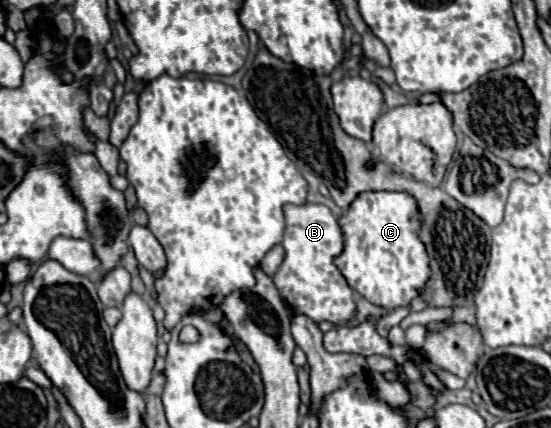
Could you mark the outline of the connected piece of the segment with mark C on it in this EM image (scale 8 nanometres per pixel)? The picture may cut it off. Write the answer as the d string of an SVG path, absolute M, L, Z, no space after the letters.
M361 192L339 218L339 226L343 232L343 252L335 258L335 266L347 284L385 310L409 306L431 276L429 254L419 240L423 216L417 200L409 192Z

